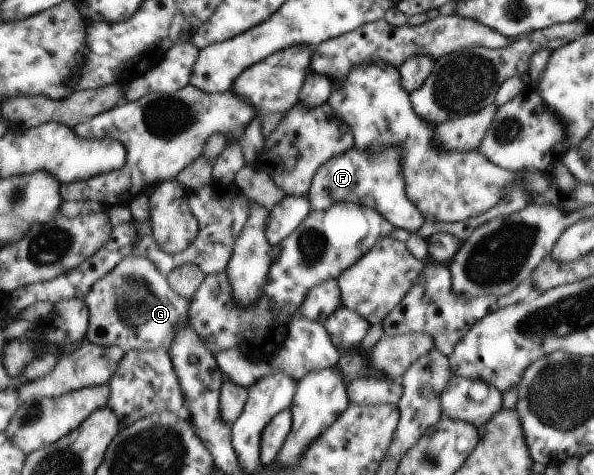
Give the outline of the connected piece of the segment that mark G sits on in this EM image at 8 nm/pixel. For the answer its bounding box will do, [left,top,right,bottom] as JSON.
[85,255,192,353]

